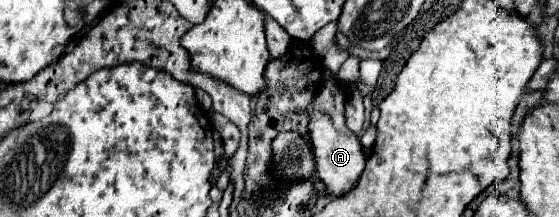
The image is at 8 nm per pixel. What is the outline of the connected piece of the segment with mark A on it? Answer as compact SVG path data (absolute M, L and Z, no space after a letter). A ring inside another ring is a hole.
M329 80L317 92L315 100L309 106L309 140L315 154L315 172L325 184L325 192L333 198L345 196L357 186L357 180L365 168L365 154L359 144L359 138L345 126L345 102L347 94L337 80Z

